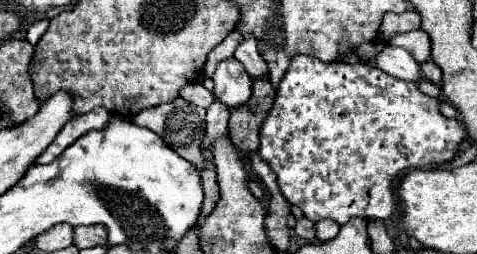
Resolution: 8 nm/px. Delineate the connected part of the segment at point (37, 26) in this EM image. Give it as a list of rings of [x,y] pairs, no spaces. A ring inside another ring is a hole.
[[[48,19],[36,21],[34,25],[30,25],[30,29],[28,29],[28,33],[26,33],[26,39],[28,39],[32,45],[36,45],[36,43],[40,41],[40,37],[44,35],[46,29],[48,29]]]

